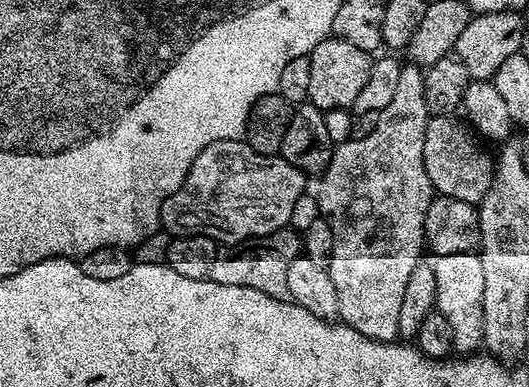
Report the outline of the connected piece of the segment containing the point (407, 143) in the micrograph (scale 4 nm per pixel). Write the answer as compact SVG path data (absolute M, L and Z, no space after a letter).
M410 63L404 64L399 71L397 92L393 94L389 107L385 107L379 112L377 127L373 127L373 131L369 131L369 135L365 135L364 137L352 136L350 141L338 142L332 148L327 168L323 170L321 176L318 178L318 181L320 180L319 189L317 188L319 212L322 220L327 221L333 231L333 251L331 252L331 260L326 262L326 267L333 279L333 287L337 291L338 320L344 325L353 327L353 331L361 331L361 335L365 335L370 341L386 341L391 343L399 337L397 319L401 312L401 299L405 299L405 286L409 280L410 273L413 272L413 267L417 267L417 263L425 253L425 242L423 239L425 235L425 215L429 211L429 203L433 196L433 190L429 175L425 175L425 159L423 158L425 155L425 127L429 120L427 104L425 103L425 79L423 78L423 74L424 70L420 66Z

